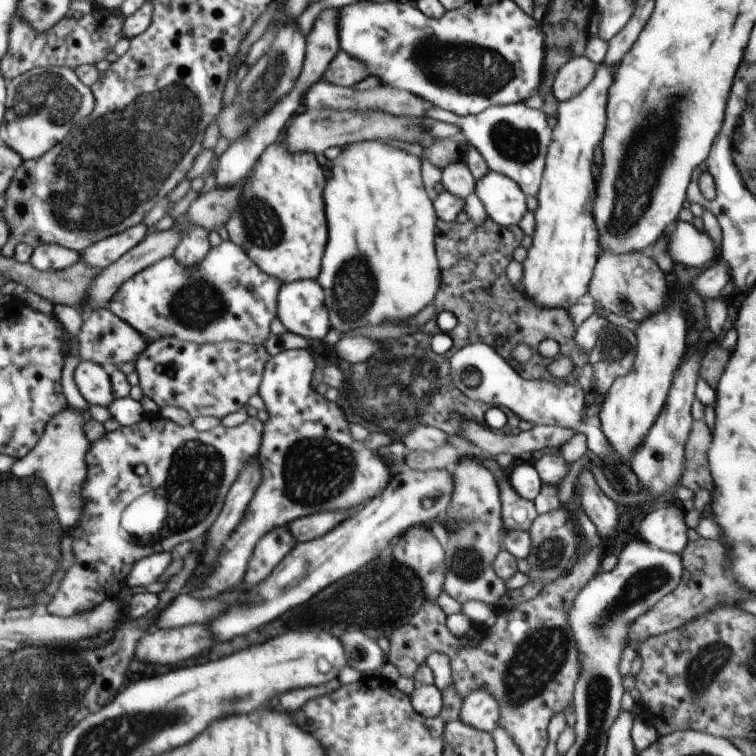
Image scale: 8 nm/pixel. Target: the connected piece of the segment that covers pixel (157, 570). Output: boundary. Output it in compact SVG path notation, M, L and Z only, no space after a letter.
M172 552L158 553L144 558L134 566L134 570L130 573L129 586L146 587L158 582L160 576L170 568L173 561Z

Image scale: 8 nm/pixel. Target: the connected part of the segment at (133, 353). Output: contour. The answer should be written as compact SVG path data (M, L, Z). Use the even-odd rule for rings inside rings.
M98 309L85 319L79 338L80 358L84 361L94 361L113 368L116 365L137 363L141 360L151 342L136 330L129 322L122 320L112 309Z

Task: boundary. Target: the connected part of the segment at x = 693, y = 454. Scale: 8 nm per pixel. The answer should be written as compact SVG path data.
M693 421L690 436L686 442L686 472L682 474L679 484L690 488L694 493L698 490L708 490L712 494L714 490L708 462L708 449L711 442L711 430L706 425L706 421Z

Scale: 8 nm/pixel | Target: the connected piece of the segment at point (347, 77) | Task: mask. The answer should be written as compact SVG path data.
M338 52L338 56L330 62L328 70L324 72L322 80L336 86L352 86L368 76L368 70L362 62L356 62L346 52Z

